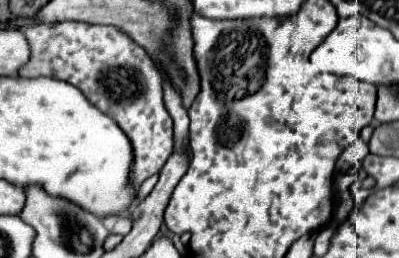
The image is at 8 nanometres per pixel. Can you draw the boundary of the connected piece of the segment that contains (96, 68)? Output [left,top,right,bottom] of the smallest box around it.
[20,22,174,184]

